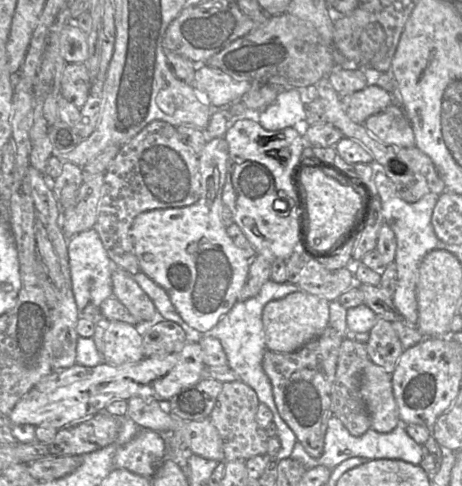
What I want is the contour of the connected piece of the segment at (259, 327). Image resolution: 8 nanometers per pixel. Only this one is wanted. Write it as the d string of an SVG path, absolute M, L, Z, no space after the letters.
M269 279L256 296L236 302L214 327L216 338L220 341L227 356L228 366L240 376L240 381L243 381L256 392L260 403L265 404L273 414L273 423L277 427L277 437L281 443L280 450L276 456L277 461L290 457L298 444L300 447L303 447L303 445L297 440L293 431L280 416L274 402L271 382L262 367L263 356L267 350L262 312L268 302L284 298L288 294L299 290L298 285L288 282L277 283Z

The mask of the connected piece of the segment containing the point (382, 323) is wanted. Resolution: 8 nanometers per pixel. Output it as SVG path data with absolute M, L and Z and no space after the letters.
M378 317L368 333L365 344L370 361L391 374L404 350L392 323Z

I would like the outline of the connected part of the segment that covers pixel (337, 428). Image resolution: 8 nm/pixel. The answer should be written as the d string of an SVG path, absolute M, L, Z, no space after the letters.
M333 415L328 421L323 453L318 458L311 457L309 454L307 456L316 460L316 465L323 465L330 470L351 457L365 457L369 460L397 459L418 465L422 458L421 445L408 435L404 426L405 424L399 421L399 424L390 432L380 433L369 428L363 435L354 436L341 420Z

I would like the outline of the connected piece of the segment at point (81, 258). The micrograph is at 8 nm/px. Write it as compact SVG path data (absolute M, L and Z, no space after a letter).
M93 228L80 232L68 240L69 269L72 291L78 310L87 305L100 306L106 299L113 296L112 271L116 266L105 250L97 231Z

